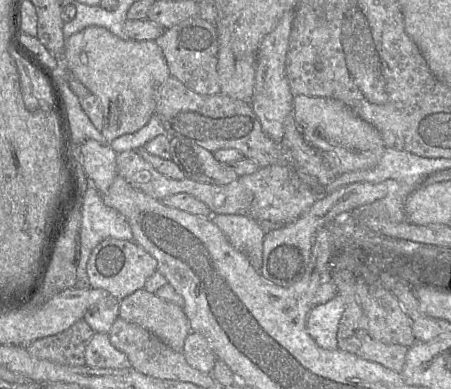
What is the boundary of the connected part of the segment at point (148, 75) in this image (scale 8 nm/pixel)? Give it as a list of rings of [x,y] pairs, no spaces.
[[[88,26],[66,40],[63,68],[97,96],[103,107],[101,134],[108,143],[144,127],[155,113],[159,87],[170,76],[161,48],[155,40],[121,39],[101,26]]]

